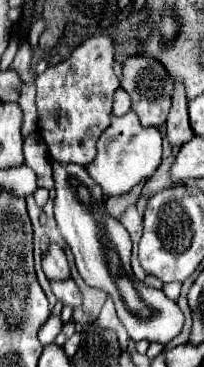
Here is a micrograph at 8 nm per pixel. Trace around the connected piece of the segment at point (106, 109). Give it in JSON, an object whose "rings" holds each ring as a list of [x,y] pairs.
{"rings":[[[91,36],[73,48],[71,56],[37,74],[37,112],[39,132],[49,154],[59,164],[87,166],[95,158],[95,142],[111,122],[113,92],[119,80],[113,72],[115,44],[109,36]]]}

